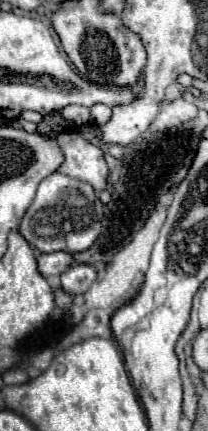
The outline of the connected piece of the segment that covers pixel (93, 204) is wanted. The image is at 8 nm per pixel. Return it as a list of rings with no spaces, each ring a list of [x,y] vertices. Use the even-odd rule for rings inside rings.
[[[53,173],[39,183],[35,201],[27,209],[19,225],[19,233],[27,239],[31,247],[37,247],[41,253],[53,251],[79,253],[89,249],[99,237],[101,219],[103,219],[103,205],[97,199],[91,185],[61,173]]]

